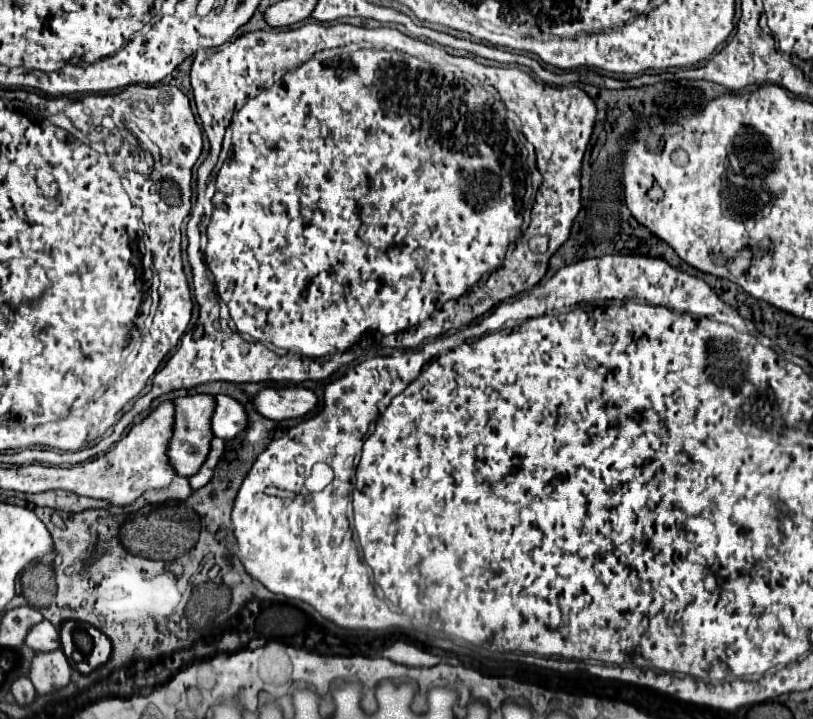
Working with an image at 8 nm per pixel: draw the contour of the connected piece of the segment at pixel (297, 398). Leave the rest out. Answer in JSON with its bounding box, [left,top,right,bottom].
[255,387,319,419]

